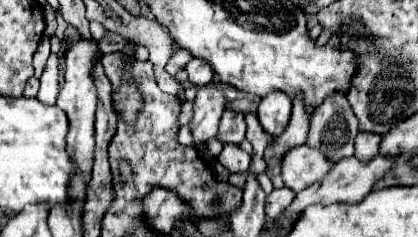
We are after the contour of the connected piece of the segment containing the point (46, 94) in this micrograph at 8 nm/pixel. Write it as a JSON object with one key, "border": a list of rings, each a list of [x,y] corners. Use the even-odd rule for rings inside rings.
{"border":[[[51,53],[41,75],[41,89],[37,93],[37,99],[43,101],[45,105],[55,105],[57,93],[59,93],[59,57],[57,53]]]}

